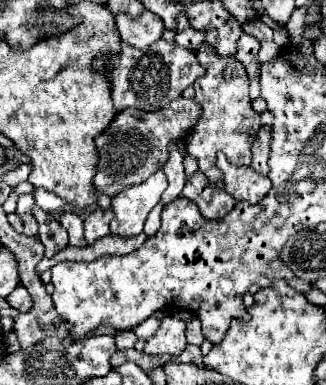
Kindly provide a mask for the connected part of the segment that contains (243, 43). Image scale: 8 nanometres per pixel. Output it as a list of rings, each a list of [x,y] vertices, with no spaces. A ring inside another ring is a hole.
[[[242,34],[238,40],[238,52],[236,58],[244,64],[248,78],[250,78],[250,98],[258,98],[260,96],[260,62],[258,62],[258,50],[260,50],[260,42],[250,36],[250,34]]]

